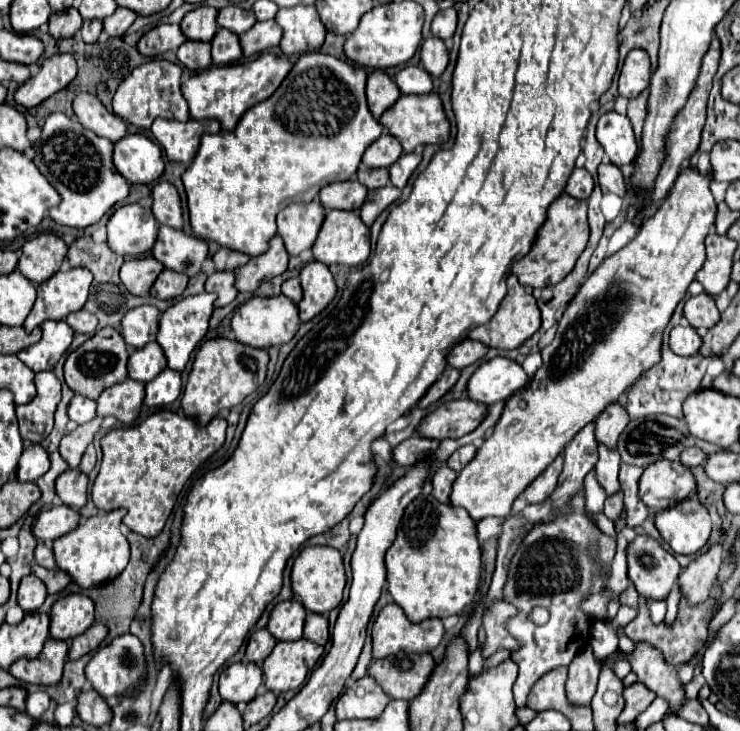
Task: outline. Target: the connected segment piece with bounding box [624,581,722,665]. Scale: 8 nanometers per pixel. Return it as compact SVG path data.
M718 581L712 591L710 591L710 599L706 599L704 603L700 605L688 605L686 599L680 599L680 605L678 605L678 615L676 615L676 621L672 625L666 625L664 621L660 625L652 623L650 615L648 615L648 599L644 599L644 603L638 605L638 617L624 629L626 637L630 637L636 645L638 643L650 643L652 647L656 647L662 655L664 655L664 661L668 661L668 665L680 665L680 663L688 663L706 643L708 639L708 625L714 617L712 609L714 605L720 601L722 597L722 583Z

